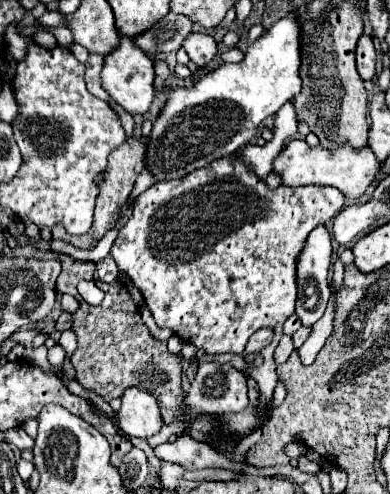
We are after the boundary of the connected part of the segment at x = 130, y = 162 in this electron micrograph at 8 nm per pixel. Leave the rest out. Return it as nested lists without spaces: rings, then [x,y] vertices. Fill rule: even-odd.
[[[131,136],[123,142],[123,146],[117,146],[111,154],[109,154],[109,164],[105,168],[105,176],[103,180],[99,182],[99,198],[97,198],[97,206],[95,206],[95,220],[93,220],[93,226],[87,234],[83,236],[71,236],[67,234],[67,230],[63,230],[63,226],[55,226],[53,232],[53,238],[59,238],[59,240],[65,240],[73,246],[79,246],[79,248],[95,248],[95,244],[103,238],[103,234],[117,222],[117,212],[119,212],[119,206],[129,198],[131,190],[133,190],[133,184],[137,180],[137,176],[141,174],[143,170],[143,154],[145,154],[145,144]]]

